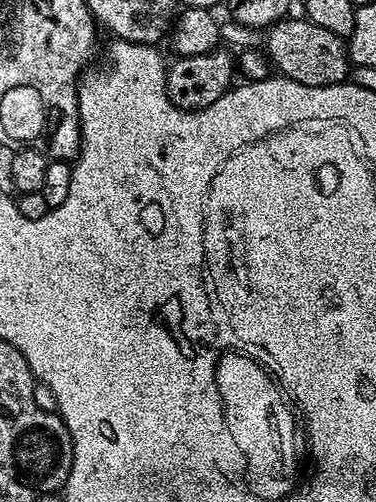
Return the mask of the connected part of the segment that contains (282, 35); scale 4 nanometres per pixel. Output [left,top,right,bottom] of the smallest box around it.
[264,16,352,88]

